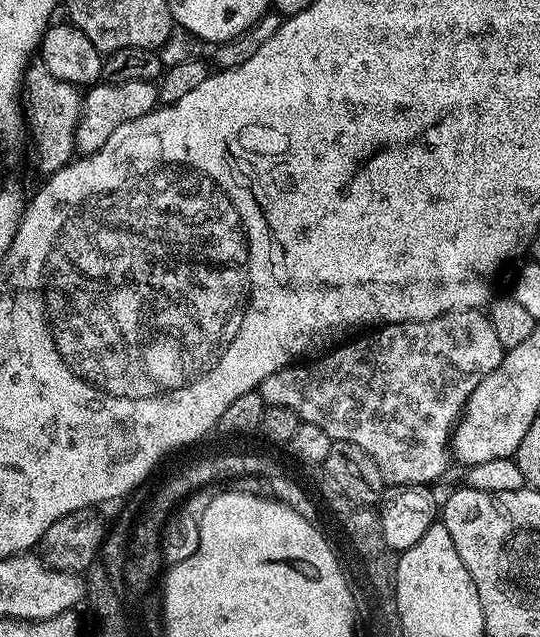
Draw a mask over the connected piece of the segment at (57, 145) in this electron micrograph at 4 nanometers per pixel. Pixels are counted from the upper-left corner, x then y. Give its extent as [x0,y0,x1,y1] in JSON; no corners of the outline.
[26,60,81,175]

